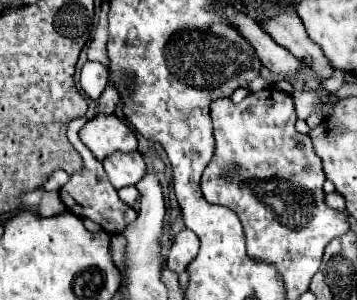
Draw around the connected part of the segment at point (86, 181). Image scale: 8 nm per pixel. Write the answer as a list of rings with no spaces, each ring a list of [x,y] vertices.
[[[79,117],[79,119],[73,119],[69,123],[69,131],[67,131],[67,137],[71,141],[71,145],[79,151],[79,155],[83,157],[83,171],[81,173],[75,173],[71,175],[71,179],[61,187],[59,191],[59,197],[63,201],[63,205],[79,215],[79,217],[89,217],[93,221],[97,221],[105,231],[109,233],[121,233],[125,229],[127,223],[131,223],[137,215],[137,211],[133,207],[129,207],[127,203],[123,203],[117,195],[117,189],[111,185],[111,181],[107,179],[107,173],[103,169],[103,163],[91,153],[91,149],[79,139],[79,129],[87,123],[87,117]]]

